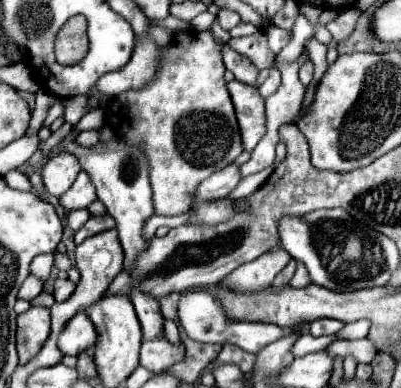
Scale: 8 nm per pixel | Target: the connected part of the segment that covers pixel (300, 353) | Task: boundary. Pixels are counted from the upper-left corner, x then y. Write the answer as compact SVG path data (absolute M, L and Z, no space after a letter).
M303 332L300 338L294 343L291 352L293 353L294 358L303 357L307 354L327 349L333 341L337 341L337 337L333 335L318 338L313 337L308 332Z

